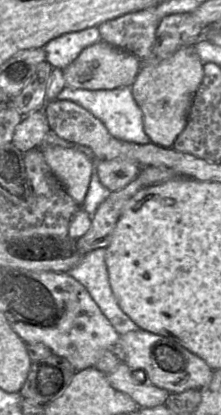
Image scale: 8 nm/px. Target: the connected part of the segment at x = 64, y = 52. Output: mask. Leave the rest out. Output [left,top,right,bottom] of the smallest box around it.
[44,27,102,70]

